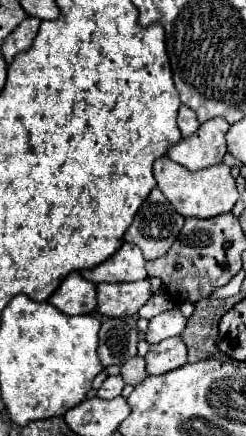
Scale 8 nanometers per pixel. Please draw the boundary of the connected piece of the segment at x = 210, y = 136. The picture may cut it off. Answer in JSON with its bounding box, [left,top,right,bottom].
[169,117,229,171]

